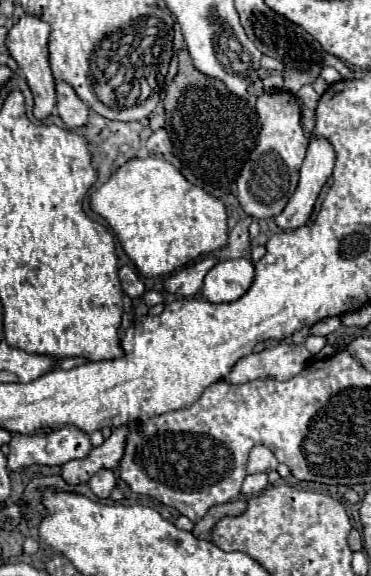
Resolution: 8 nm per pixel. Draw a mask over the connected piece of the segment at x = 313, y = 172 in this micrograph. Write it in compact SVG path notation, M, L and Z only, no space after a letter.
M311 138L305 162L301 166L301 178L295 194L289 198L285 210L275 218L277 226L283 230L295 230L311 218L315 200L333 172L335 152L331 144L323 138Z

